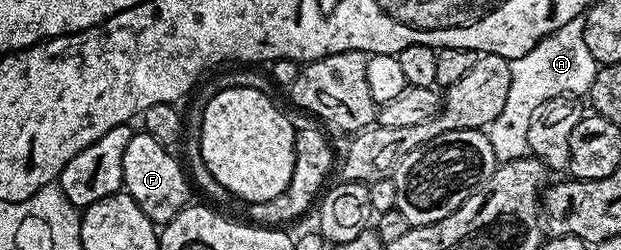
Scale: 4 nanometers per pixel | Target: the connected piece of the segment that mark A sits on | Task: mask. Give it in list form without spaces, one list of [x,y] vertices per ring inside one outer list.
[[[583,19],[566,22],[566,26],[554,30],[554,34],[542,37],[534,50],[511,61],[510,94],[506,97],[506,106],[502,106],[502,114],[498,114],[498,118],[494,118],[494,122],[490,122],[486,129],[497,161],[521,160],[529,155],[528,135],[534,110],[559,96],[587,94],[596,77],[597,67],[594,54],[590,54],[586,46]]]

